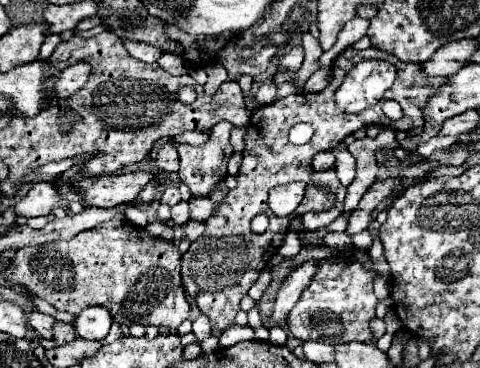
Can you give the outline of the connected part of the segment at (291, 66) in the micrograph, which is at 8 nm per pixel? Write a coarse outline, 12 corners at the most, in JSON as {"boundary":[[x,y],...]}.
{"boundary":[[292,47],[278,59],[278,71],[298,71],[304,61],[303,47]]}

